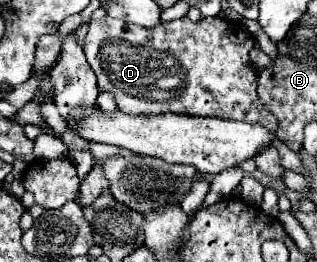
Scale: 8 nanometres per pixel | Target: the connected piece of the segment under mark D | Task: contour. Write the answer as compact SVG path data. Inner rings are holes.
M105 16L105 18L93 20L93 22L89 24L89 32L87 32L87 38L85 38L85 56L87 56L87 62L89 62L89 66L93 68L93 72L95 72L95 76L97 76L99 86L115 96L117 106L119 106L121 112L127 112L127 114L143 114L143 116L173 112L173 114L187 114L187 116L235 118L235 120L255 122L255 124L267 126L267 130L275 132L275 130L277 130L277 118L259 102L259 96L257 96L257 68L255 68L255 66L251 64L251 60L249 60L249 52L251 52L253 46L255 46L255 40L253 40L251 34L245 30L245 26L241 26L239 22L237 22L237 24L225 22L223 18L217 18L217 16L215 16L215 18L201 18L199 22L191 22L187 16L183 16L183 18L179 18L179 20L161 22L159 26L153 26L153 28L143 28L143 26L137 26L137 24L129 24L129 22L125 22L125 20L117 20L117 18Z

